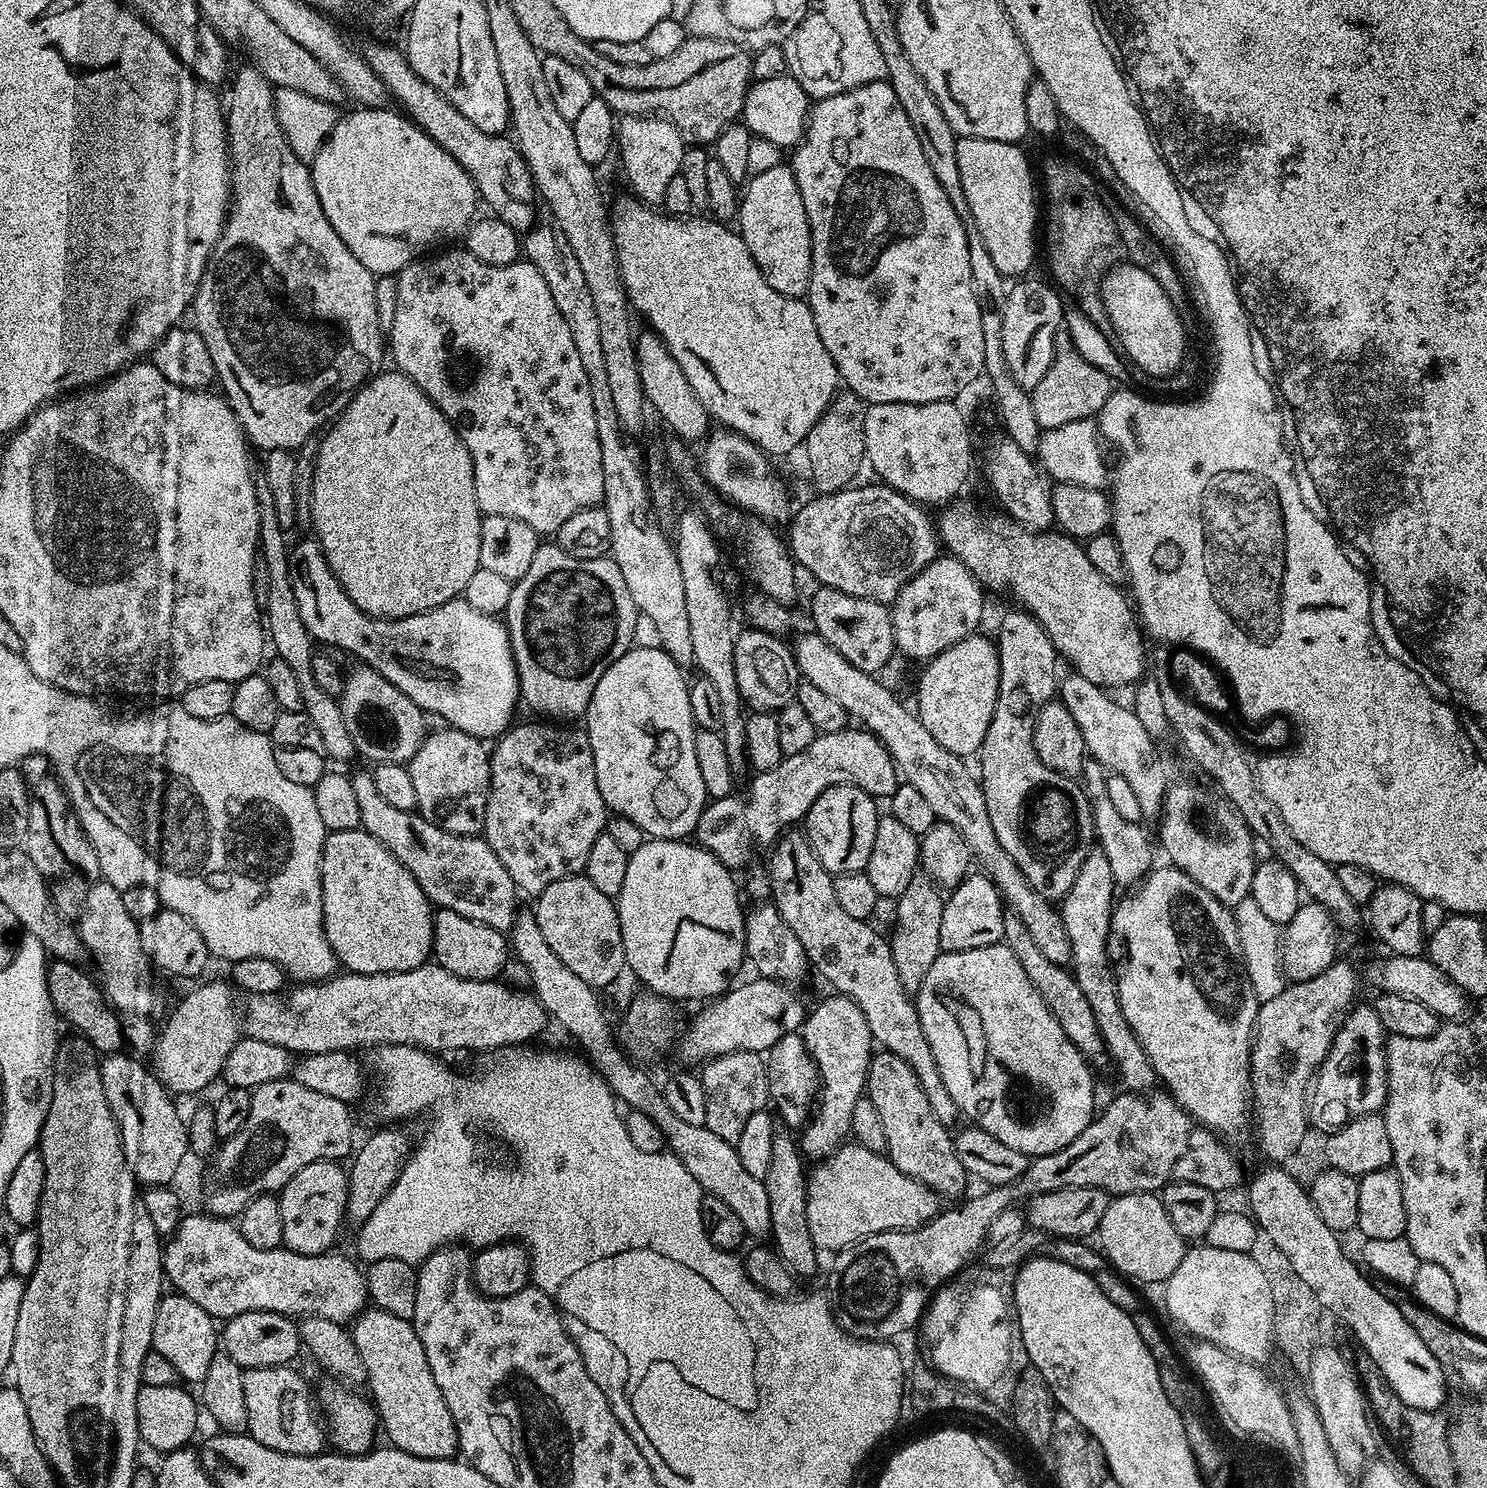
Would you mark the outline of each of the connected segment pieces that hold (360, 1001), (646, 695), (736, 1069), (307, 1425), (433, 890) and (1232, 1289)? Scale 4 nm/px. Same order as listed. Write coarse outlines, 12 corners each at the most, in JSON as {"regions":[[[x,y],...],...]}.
{"regions":[[[435,962],[248,996],[293,1054],[491,1053],[550,1024],[535,995]],[[633,646],[586,713],[609,813],[684,840],[710,800],[690,684]],[[730,1052],[699,1069],[706,1122],[736,1145],[770,1104],[758,1052]],[[292,1366],[244,1369],[247,1435],[315,1456],[326,1432]],[[351,773],[360,828],[436,908],[511,933],[518,889],[483,835],[389,806]],[[1192,1246],[1163,1285],[1189,1337],[1264,1362],[1274,1302],[1246,1252]]]}

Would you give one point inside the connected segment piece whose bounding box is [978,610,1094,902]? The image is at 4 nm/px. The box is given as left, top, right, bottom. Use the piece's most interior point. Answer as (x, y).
(1043, 819)

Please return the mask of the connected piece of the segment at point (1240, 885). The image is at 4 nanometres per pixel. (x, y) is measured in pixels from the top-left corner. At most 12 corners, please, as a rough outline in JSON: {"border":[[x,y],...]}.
{"border":[[1176,784],[1160,844],[1218,902],[1250,895],[1258,863],[1227,800]]}

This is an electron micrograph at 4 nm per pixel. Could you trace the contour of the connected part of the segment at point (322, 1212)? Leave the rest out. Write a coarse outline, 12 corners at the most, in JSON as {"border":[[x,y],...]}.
{"border":[[310,1162],[280,1189],[283,1247],[320,1256],[345,1227],[348,1174]]}

